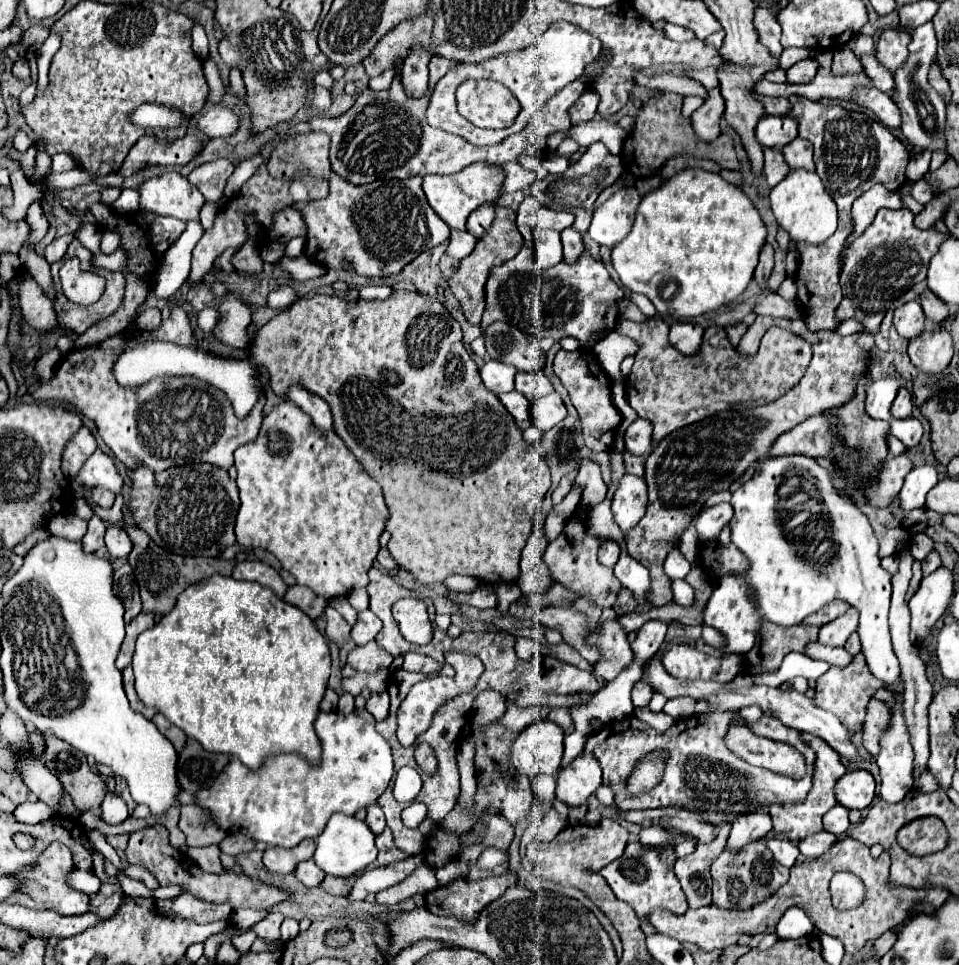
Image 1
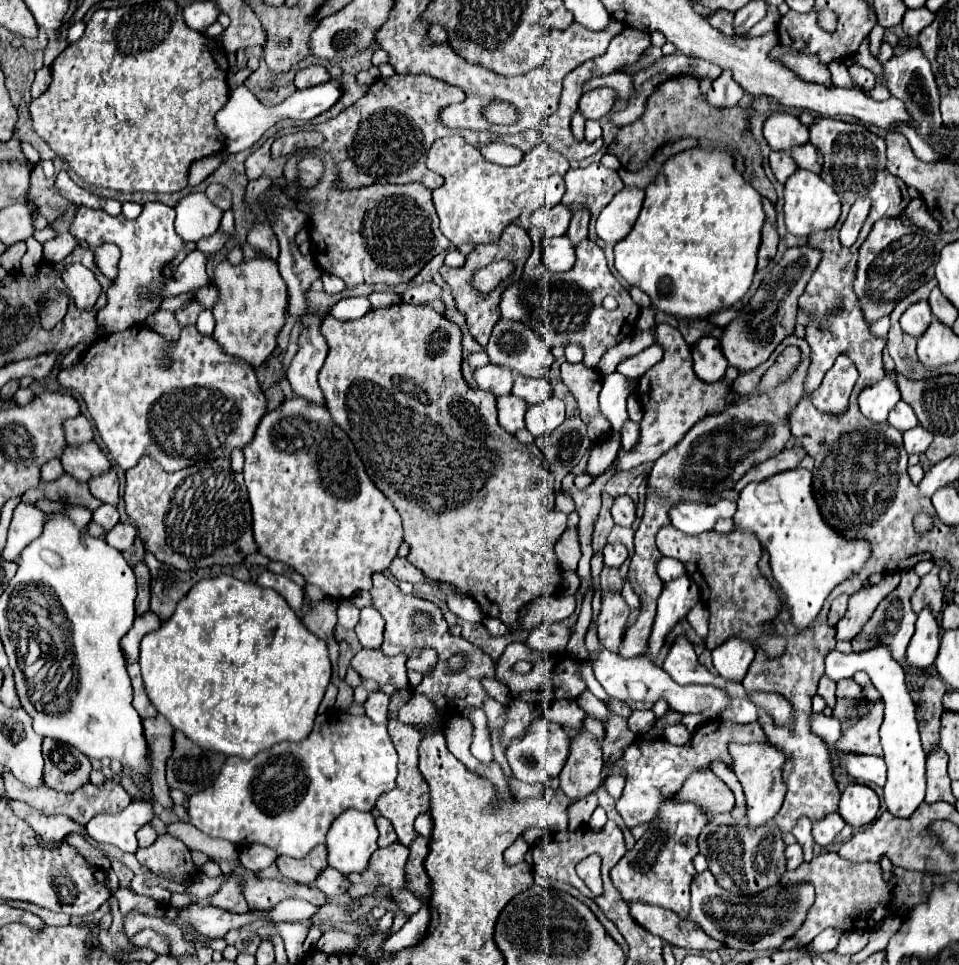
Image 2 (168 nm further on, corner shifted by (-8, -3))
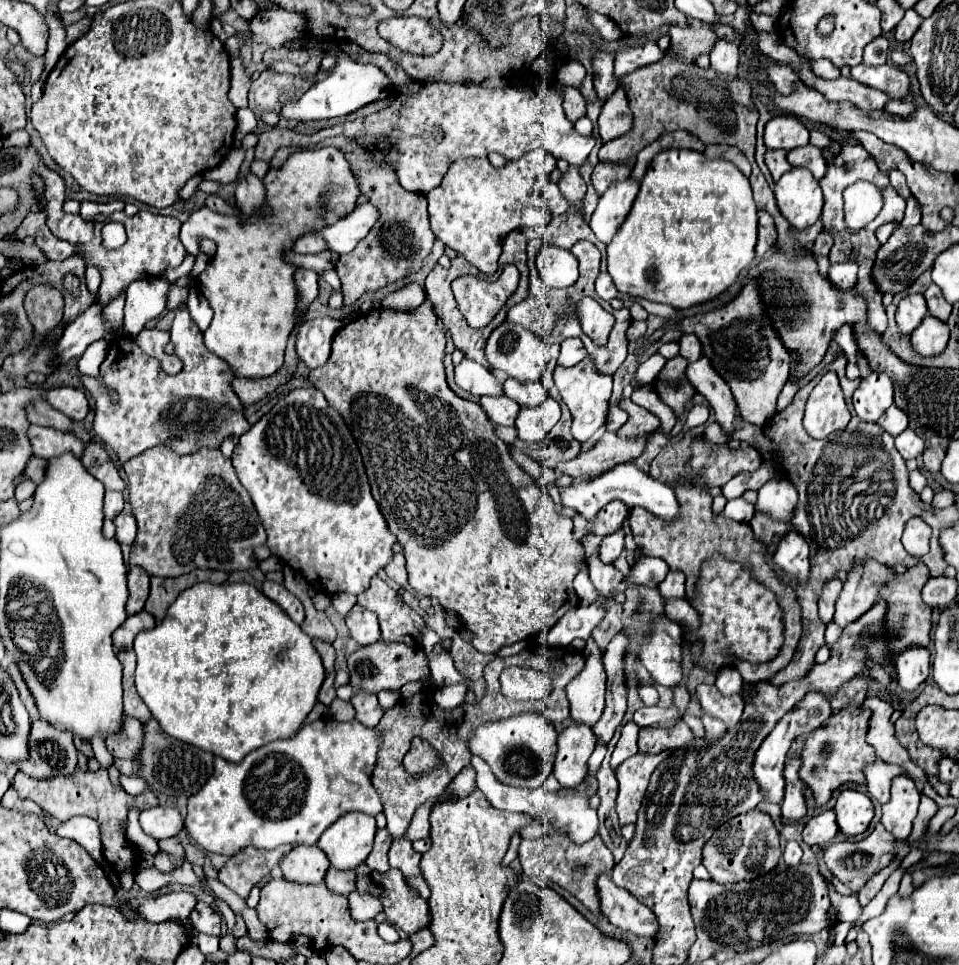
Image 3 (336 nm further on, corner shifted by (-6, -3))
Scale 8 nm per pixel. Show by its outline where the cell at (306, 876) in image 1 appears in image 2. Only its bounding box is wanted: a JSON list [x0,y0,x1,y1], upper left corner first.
[314,866,348,898]

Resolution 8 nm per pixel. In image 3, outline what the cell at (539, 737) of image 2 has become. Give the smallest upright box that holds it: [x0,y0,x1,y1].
[468,712,558,788]

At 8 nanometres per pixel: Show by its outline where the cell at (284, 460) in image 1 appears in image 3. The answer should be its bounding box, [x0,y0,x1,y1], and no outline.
[232,388,394,594]

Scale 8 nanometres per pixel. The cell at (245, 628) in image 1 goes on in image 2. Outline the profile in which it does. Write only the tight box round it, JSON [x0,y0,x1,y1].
[140,574,332,760]

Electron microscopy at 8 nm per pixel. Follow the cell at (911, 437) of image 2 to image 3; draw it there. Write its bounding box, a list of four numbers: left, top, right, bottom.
[896,428,924,460]

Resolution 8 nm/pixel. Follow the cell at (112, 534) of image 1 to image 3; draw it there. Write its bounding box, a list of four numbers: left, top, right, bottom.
[114,512,136,544]

